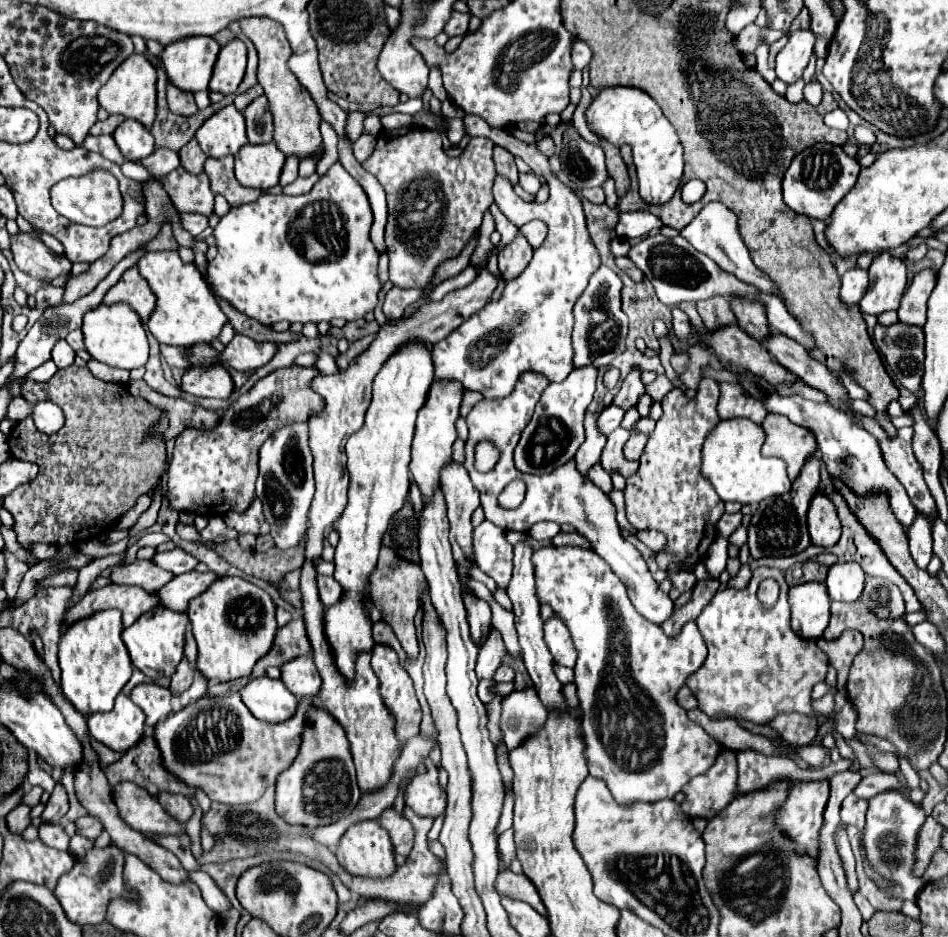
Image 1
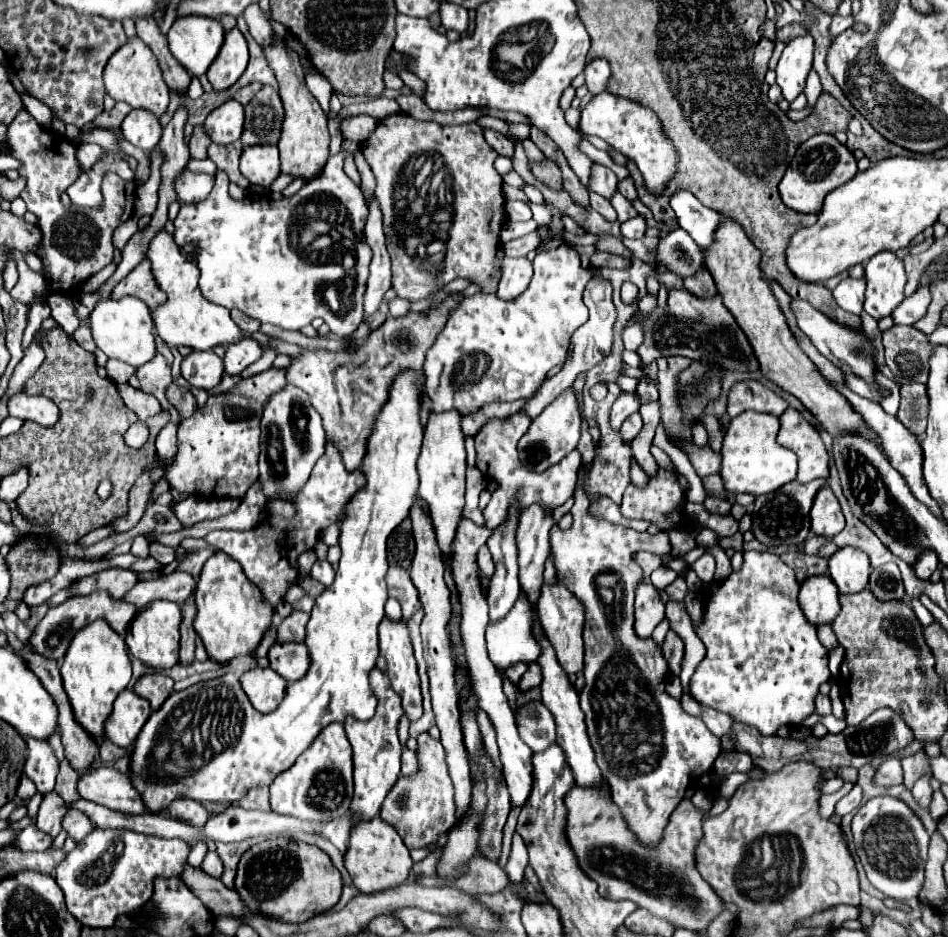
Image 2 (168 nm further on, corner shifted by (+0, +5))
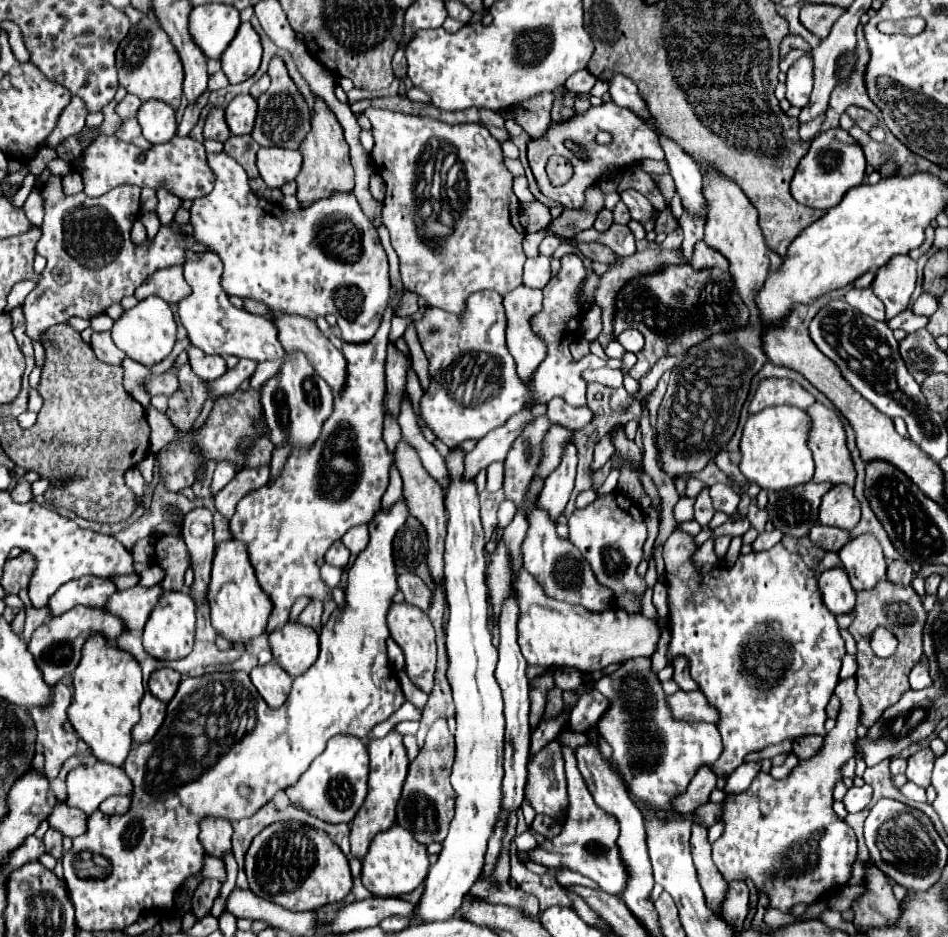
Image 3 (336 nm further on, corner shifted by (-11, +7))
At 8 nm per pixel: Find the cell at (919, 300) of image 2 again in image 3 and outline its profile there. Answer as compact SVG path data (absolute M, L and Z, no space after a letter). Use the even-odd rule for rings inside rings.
M902 311L898 313L894 319L886 321L890 325L890 329L904 329L906 333L914 333L918 329L924 329L928 325L928 317L924 315L916 315L914 311Z

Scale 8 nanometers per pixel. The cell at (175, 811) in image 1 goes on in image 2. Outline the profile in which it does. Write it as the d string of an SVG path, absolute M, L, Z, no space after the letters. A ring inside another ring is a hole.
M177 799L169 805L167 811L169 811L171 819L189 823L193 827L203 827L209 819L207 809L199 801L193 801L193 799Z

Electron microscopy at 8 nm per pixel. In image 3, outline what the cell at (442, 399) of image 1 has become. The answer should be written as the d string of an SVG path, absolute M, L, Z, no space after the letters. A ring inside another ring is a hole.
M454 447L446 455L446 469L448 469L448 487L444 497L444 507L448 513L448 535L446 535L446 551L444 551L444 577L446 577L446 599L450 605L450 619L446 629L446 647L448 647L448 681L452 685L454 705L456 705L456 763L452 769L452 787L456 791L456 815L450 823L450 833L442 843L442 851L438 861L430 867L426 877L426 889L418 903L418 917L412 921L446 921L456 915L462 897L470 891L470 887L478 881L484 869L484 857L488 849L488 839L494 833L494 827L502 813L502 753L504 753L504 717L502 717L502 695L494 677L498 651L492 645L492 635L486 625L486 561L484 561L484 531L480 525L478 515L478 491L476 481L464 477L464 457L466 453L460 447Z

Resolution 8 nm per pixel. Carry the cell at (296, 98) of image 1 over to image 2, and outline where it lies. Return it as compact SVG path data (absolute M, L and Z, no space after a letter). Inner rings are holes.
M275 43L275 47L265 49L269 67L273 69L279 81L279 95L285 105L285 121L279 139L279 153L281 153L281 171L293 177L301 177L305 181L315 179L327 159L329 159L329 131L327 131L327 117L319 107L317 99L309 93L303 77L303 69L299 65L299 57L289 57L289 51L283 43Z

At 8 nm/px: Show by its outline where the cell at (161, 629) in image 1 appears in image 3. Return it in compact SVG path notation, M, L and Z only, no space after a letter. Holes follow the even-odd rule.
M166 591L162 595L162 601L158 601L158 607L154 607L150 619L144 625L142 643L146 653L164 661L186 657L194 645L194 625L196 625L196 605L190 599L190 595Z

